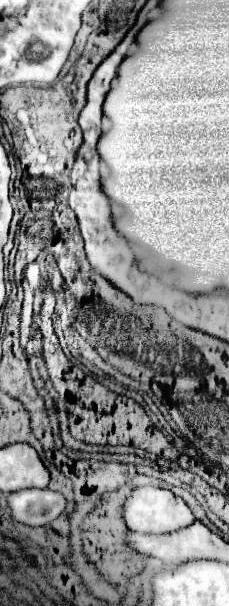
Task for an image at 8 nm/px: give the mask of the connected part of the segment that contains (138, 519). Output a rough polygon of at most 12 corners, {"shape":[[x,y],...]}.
{"shape":[[132,489],[124,521],[164,535],[192,525],[190,507],[170,489]]}

